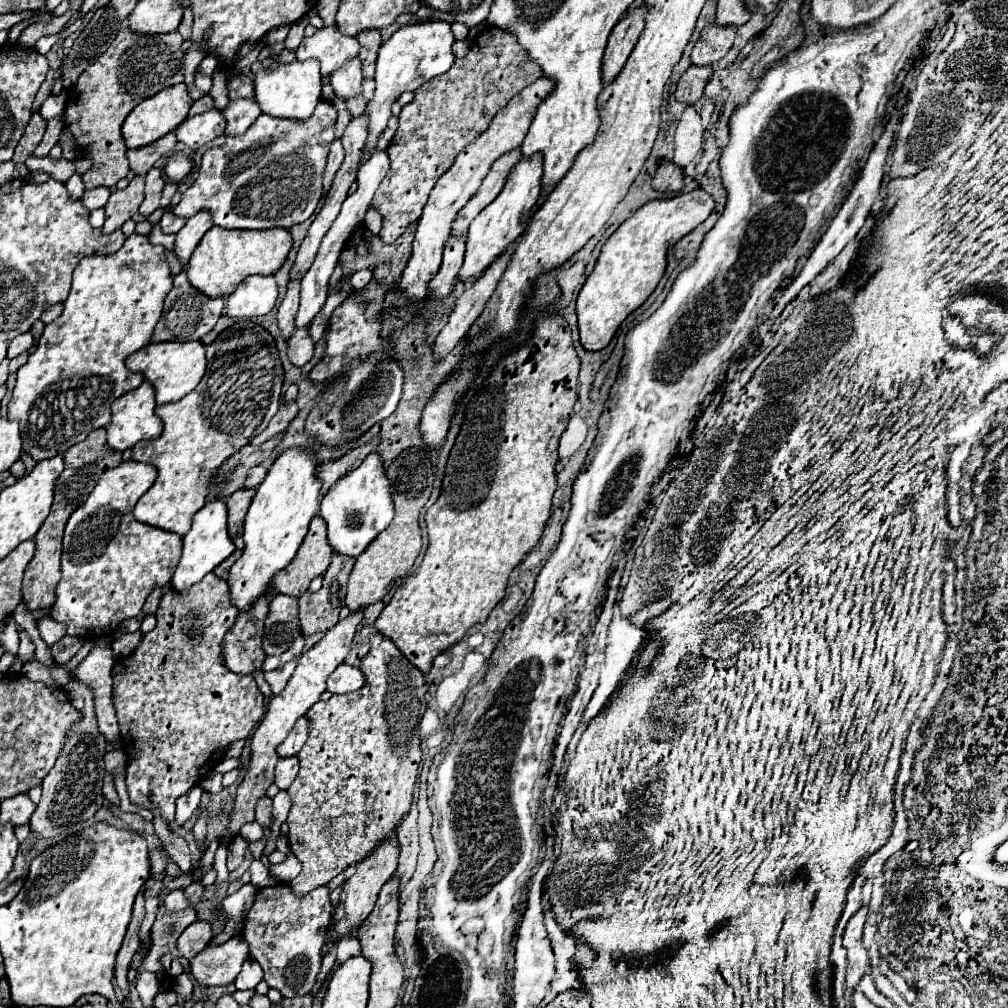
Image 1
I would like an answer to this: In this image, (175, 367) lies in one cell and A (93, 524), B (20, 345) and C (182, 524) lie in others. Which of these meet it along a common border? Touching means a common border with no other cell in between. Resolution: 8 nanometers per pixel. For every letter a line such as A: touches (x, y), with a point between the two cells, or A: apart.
A: apart
B: apart
C: touches (195, 386)

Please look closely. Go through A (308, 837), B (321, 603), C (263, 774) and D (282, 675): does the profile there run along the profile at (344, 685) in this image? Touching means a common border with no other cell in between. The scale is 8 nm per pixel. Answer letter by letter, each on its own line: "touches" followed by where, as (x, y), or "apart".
A: touches (359, 688)
B: apart
C: touches (330, 673)
D: apart

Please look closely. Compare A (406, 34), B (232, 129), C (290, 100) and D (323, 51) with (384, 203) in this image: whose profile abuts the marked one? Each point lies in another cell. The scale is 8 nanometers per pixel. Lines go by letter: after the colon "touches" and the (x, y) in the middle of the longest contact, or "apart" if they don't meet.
A: touches (435, 76)
B: apart
C: apart
D: apart

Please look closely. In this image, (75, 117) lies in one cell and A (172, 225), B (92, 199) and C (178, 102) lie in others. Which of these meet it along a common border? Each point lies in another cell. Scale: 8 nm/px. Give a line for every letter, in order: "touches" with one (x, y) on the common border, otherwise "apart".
A: apart
B: touches (99, 186)
C: touches (136, 106)

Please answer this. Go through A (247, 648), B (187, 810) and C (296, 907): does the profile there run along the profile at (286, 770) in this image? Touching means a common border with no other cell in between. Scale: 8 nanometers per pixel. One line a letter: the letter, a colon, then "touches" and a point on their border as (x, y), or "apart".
A: apart
B: apart
C: apart

